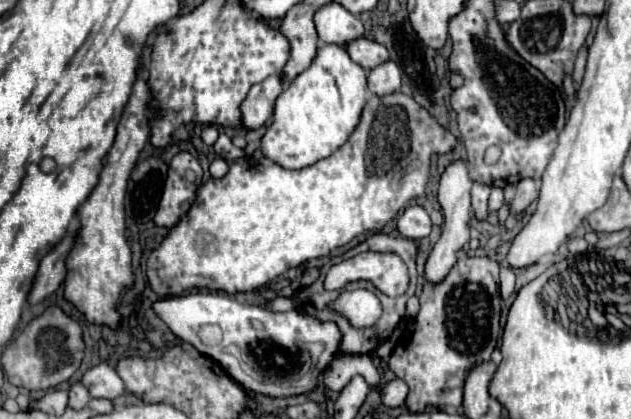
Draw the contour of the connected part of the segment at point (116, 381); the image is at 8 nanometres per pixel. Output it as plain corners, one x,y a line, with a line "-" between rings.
98,364
98,366
90,368
82,376
82,384
88,388
92,398
114,400
124,392
124,382
116,374
116,370
110,368
108,364

